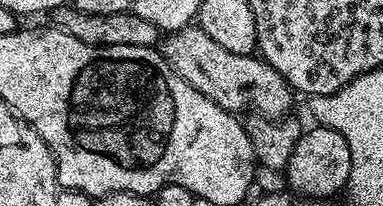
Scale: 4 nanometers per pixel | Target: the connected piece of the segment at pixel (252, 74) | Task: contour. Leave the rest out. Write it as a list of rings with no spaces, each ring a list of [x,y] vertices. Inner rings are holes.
[[[199,24],[171,31],[159,43],[158,49],[170,68],[174,68],[174,72],[178,72],[178,76],[182,76],[190,88],[198,88],[202,96],[214,100],[214,104],[234,115],[240,116],[243,110],[252,109],[253,115],[280,120],[292,106],[292,87],[269,62],[259,56],[239,54],[222,48],[222,44],[217,44],[211,36],[202,32]]]

